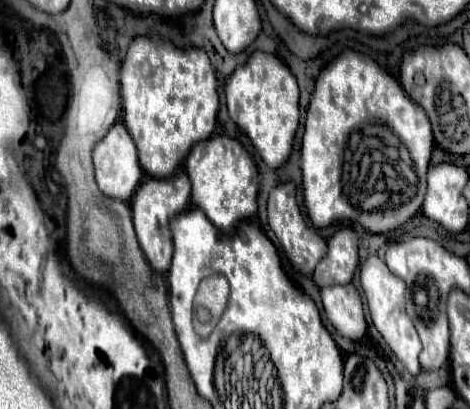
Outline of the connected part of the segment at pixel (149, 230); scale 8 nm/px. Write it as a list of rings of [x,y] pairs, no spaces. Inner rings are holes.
[[[184,172],[174,174],[172,178],[158,180],[148,178],[140,184],[138,192],[132,198],[132,214],[134,214],[134,228],[138,236],[140,250],[144,252],[146,262],[156,272],[168,272],[172,262],[172,232],[170,232],[170,220],[180,214],[190,202],[190,180]]]

